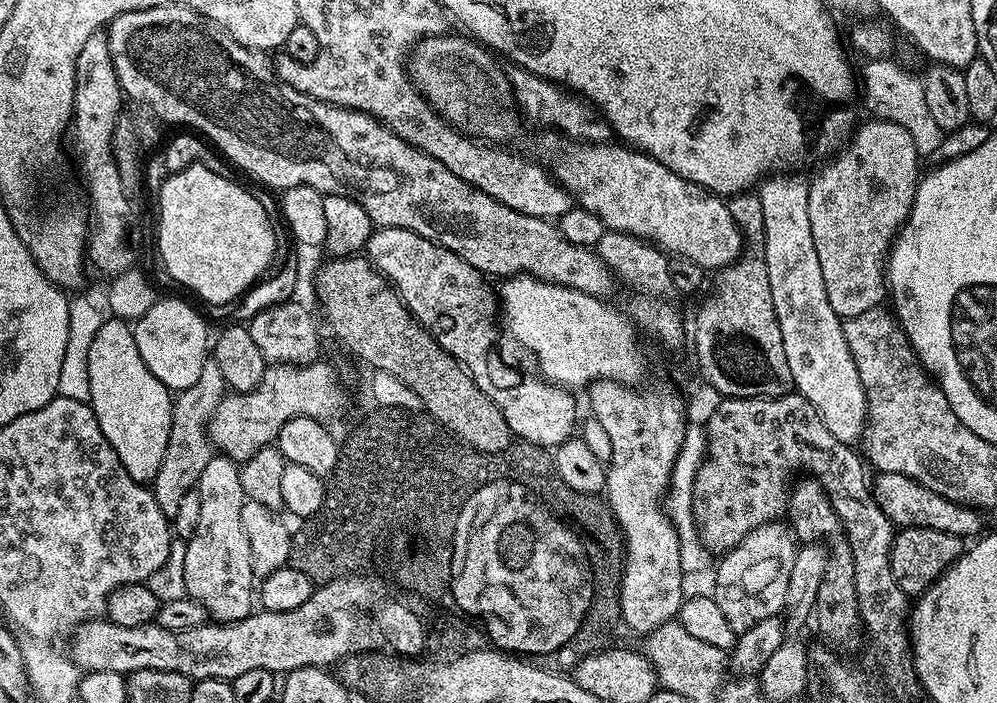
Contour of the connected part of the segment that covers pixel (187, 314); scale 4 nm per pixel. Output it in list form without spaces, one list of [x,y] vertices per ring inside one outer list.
[[[164,298],[157,299],[154,306],[150,306],[150,310],[146,310],[146,314],[142,314],[142,318],[135,321],[132,333],[134,334],[134,342],[138,342],[138,354],[142,354],[142,362],[146,362],[150,374],[154,374],[154,378],[158,378],[158,382],[162,382],[173,393],[179,394],[185,392],[190,386],[194,386],[194,382],[198,382],[198,374],[202,374],[202,366],[209,363],[210,360],[210,332],[208,336],[208,324],[187,304],[184,300],[164,300]]]

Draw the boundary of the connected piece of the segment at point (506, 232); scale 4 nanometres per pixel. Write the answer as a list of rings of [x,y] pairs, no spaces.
[[[170,2],[166,6],[154,6],[146,10],[123,12],[122,15],[115,16],[107,25],[106,35],[110,46],[110,58],[114,62],[114,70],[120,83],[121,93],[127,99],[129,96],[129,101],[150,106],[150,110],[154,110],[154,114],[158,114],[160,119],[169,125],[184,124],[180,126],[188,130],[195,130],[205,141],[211,142],[216,151],[225,160],[235,165],[243,175],[245,172],[246,175],[253,176],[257,180],[255,182],[257,185],[269,190],[310,186],[325,194],[354,194],[354,198],[363,206],[366,214],[370,214],[372,223],[376,228],[405,228],[422,238],[433,240],[434,243],[440,244],[446,250],[458,254],[458,258],[470,262],[470,266],[474,266],[488,278],[493,278],[492,276],[507,278],[523,274],[545,280],[551,284],[570,286],[574,290],[582,290],[587,296],[601,298],[611,297],[611,292],[618,288],[616,277],[602,262],[600,255],[593,249],[574,246],[574,242],[566,242],[566,238],[562,238],[559,227],[552,220],[543,220],[537,216],[522,214],[518,210],[510,210],[510,206],[490,198],[490,194],[482,194],[482,190],[462,182],[462,178],[458,178],[458,174],[450,174],[450,170],[446,170],[446,166],[442,166],[442,162],[438,162],[427,156],[422,150],[410,146],[405,140],[398,138],[398,134],[394,134],[381,120],[375,120],[370,114],[359,112],[357,108],[340,108],[336,104],[328,104],[325,100],[316,100],[313,96],[307,96],[298,90],[294,90],[294,86],[290,86],[277,78],[275,71],[270,67],[269,57],[265,53],[256,52],[252,48],[234,42],[234,38],[230,38],[228,32],[222,31],[216,24],[209,24],[205,16],[189,8],[187,3]]]

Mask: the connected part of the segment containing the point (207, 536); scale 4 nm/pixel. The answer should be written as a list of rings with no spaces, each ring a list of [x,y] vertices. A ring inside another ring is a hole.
[[[213,454],[194,490],[202,502],[202,511],[198,514],[196,533],[183,545],[188,596],[199,600],[213,621],[241,620],[254,611],[254,577],[250,538],[246,538],[246,530],[242,530],[242,506],[246,497],[237,461],[223,454]]]

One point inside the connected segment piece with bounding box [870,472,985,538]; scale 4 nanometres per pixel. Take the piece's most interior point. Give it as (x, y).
(909, 504)

